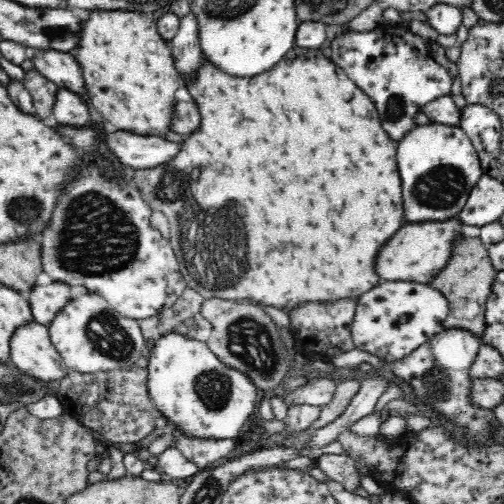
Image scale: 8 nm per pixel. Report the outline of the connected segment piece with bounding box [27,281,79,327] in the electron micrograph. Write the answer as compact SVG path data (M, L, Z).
M54 281L47 285L36 285L27 297L37 323L49 327L58 313L76 298L78 292L66 282Z

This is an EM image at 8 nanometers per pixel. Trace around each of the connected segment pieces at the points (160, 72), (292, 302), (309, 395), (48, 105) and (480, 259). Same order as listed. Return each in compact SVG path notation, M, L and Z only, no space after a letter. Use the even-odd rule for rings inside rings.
M92 12L77 59L93 105L107 122L136 136L165 138L178 118L174 94L182 82L174 70L166 38L158 34L156 24L148 14L138 12Z
M294 46L286 54L286 58L274 66L270 72L254 78L230 78L218 72L212 64L203 59L199 79L190 86L192 96L196 98L202 112L202 128L182 143L184 150L168 164L157 166L152 170L136 172L136 185L145 199L149 201L152 210L160 210L169 222L170 243L177 256L183 280L187 286L199 292L205 299L219 298L238 302L258 302L264 306L272 306L290 314L306 302L316 304L339 303L338 300L357 302L363 294L378 286L380 278L376 270L378 252L404 224L404 200L402 200L402 175L396 162L397 144L391 140L382 129L381 120L372 99L340 68L324 57L317 49ZM214 226L214 252L218 252L218 262L212 254L212 246L208 244Z
M316 376L305 386L282 396L282 403L287 407L298 404L325 405L331 401L336 388L337 385L332 378Z
M36 67L24 72L23 80L30 89L35 113L43 119L48 118L54 110L59 86L48 80Z
M466 237L455 248L450 264L430 284L449 297L451 312L445 320L447 329L465 330L483 340L486 332L486 303L492 294L497 271L491 266L487 248L478 237Z

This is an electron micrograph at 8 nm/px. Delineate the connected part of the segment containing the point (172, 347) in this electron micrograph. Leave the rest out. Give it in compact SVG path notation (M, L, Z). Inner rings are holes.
M170 333L156 340L155 347L147 354L148 389L152 402L160 411L160 416L166 420L169 428L174 427L180 435L190 439L226 440L240 438L240 430L246 422L251 422L250 416L257 410L258 392L251 380L226 366L208 348L204 341L188 339L179 333Z

